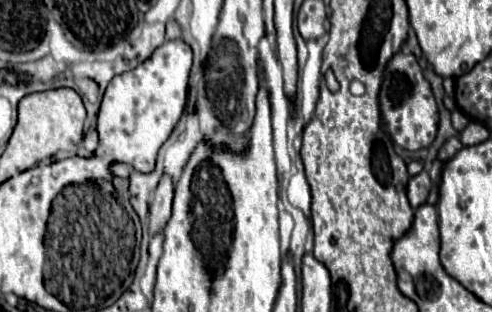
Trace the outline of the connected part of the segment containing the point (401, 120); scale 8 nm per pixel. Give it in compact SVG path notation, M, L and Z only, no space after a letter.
M398 51L388 61L384 71L384 81L380 85L378 101L380 101L382 125L396 145L408 151L426 149L432 145L438 131L438 109L436 109L430 83L424 79L422 69L412 53Z

